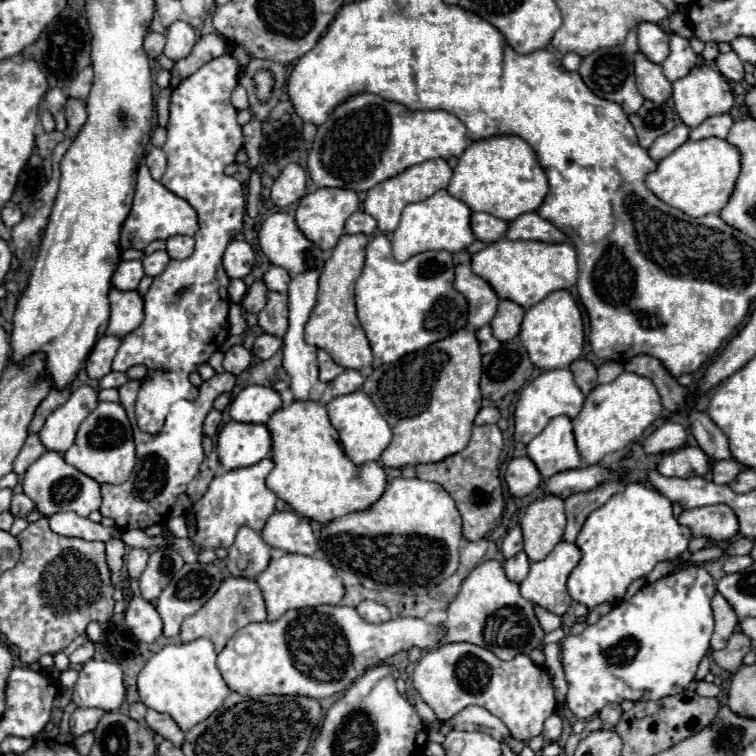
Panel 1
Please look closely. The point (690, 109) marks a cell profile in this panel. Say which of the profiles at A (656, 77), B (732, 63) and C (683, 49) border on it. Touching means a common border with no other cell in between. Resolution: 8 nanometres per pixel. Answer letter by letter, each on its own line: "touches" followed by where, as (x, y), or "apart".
A: touches (671, 91)
B: touches (722, 73)
C: touches (687, 74)

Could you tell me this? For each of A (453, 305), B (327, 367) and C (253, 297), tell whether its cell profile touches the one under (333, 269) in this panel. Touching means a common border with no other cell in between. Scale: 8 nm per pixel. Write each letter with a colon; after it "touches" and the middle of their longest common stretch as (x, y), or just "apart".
A: touches (356, 309)
B: touches (332, 358)
C: apart

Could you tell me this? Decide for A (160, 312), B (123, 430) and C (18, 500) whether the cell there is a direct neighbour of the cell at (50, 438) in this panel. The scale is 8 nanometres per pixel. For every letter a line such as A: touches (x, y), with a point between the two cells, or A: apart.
A: apart
B: touches (79, 426)
C: apart

